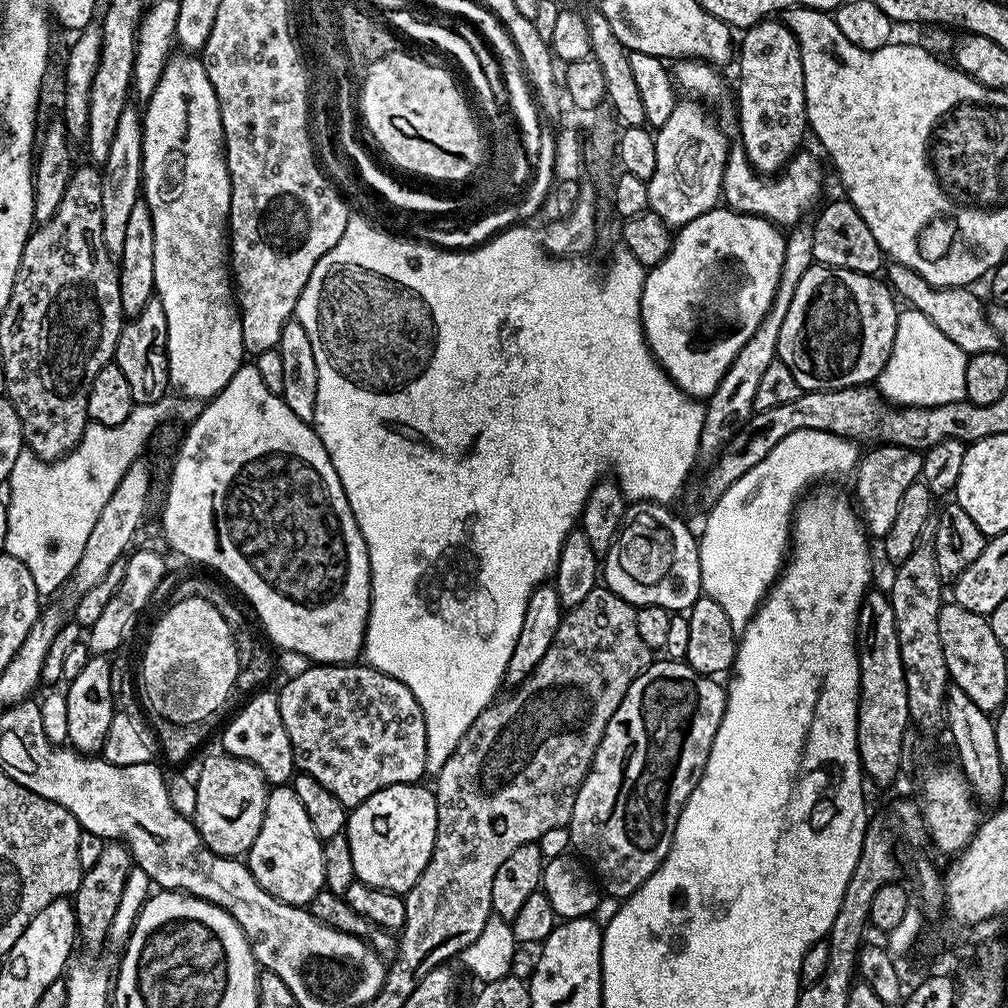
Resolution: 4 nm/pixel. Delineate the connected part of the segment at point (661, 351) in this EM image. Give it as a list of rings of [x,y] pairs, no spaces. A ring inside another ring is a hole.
[[[717,206],[683,225],[675,233],[666,258],[647,269],[640,303],[644,337],[652,357],[687,396],[707,398],[714,394],[738,350],[750,342],[750,334],[758,330],[758,322],[772,308],[782,274],[785,239],[785,233],[766,218]]]

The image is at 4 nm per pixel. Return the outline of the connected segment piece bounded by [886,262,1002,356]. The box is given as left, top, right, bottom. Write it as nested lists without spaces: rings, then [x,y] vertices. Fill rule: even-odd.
[[[895,262],[887,265],[887,272],[886,280],[893,293],[907,307],[926,314],[926,318],[930,318],[930,322],[934,322],[934,326],[938,326],[938,330],[942,330],[942,334],[946,334],[946,338],[950,338],[950,342],[954,342],[954,346],[961,348],[968,356],[1001,351],[1000,339],[988,317],[989,309],[984,308],[983,302],[972,293],[971,287],[935,288],[914,270]]]

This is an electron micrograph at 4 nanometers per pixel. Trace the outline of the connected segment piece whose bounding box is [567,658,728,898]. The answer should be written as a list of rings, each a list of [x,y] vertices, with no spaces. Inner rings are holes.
[[[660,658],[657,664],[656,661],[649,663],[644,672],[638,678],[634,678],[630,690],[626,690],[626,698],[622,698],[618,710],[614,710],[614,718],[610,718],[610,722],[602,734],[602,742],[594,754],[590,770],[578,790],[578,798],[574,798],[574,814],[567,826],[571,847],[577,848],[575,851],[587,861],[599,887],[607,895],[619,898],[633,896],[638,890],[638,886],[642,886],[642,882],[646,882],[646,878],[650,878],[650,874],[656,872],[660,863],[666,858],[666,854],[671,850],[674,830],[678,826],[678,818],[682,814],[694,786],[698,786],[698,782],[702,778],[704,767],[710,758],[710,746],[714,746],[714,734],[718,734],[718,726],[722,726],[722,714],[726,710],[728,693],[725,685],[720,683],[719,679],[698,674],[684,660]]]

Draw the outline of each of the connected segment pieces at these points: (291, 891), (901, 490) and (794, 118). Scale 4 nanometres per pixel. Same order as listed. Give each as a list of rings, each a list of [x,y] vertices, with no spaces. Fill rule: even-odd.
[[[276,786],[269,791],[262,830],[258,830],[258,838],[254,838],[254,846],[246,854],[246,863],[265,890],[287,904],[311,905],[314,894],[324,889],[324,845],[314,834],[314,826],[310,826],[310,818],[306,818],[306,810],[291,786]]]
[[[880,442],[869,448],[872,449],[865,456],[863,453],[859,457],[854,469],[854,477],[856,476],[854,507],[869,537],[882,538],[890,530],[894,514],[898,514],[898,506],[902,503],[906,490],[921,479],[920,471],[924,465],[924,457],[917,449],[903,448],[897,444]]]
[[[765,18],[753,24],[751,28],[743,33],[744,41],[738,44],[738,62],[740,60],[740,140],[739,147],[743,148],[752,167],[761,174],[775,174],[787,165],[788,161],[796,155],[800,144],[806,136],[806,101],[804,98],[804,71],[802,70],[802,54],[796,41],[796,33],[791,27],[788,28],[780,21],[780,18]]]

